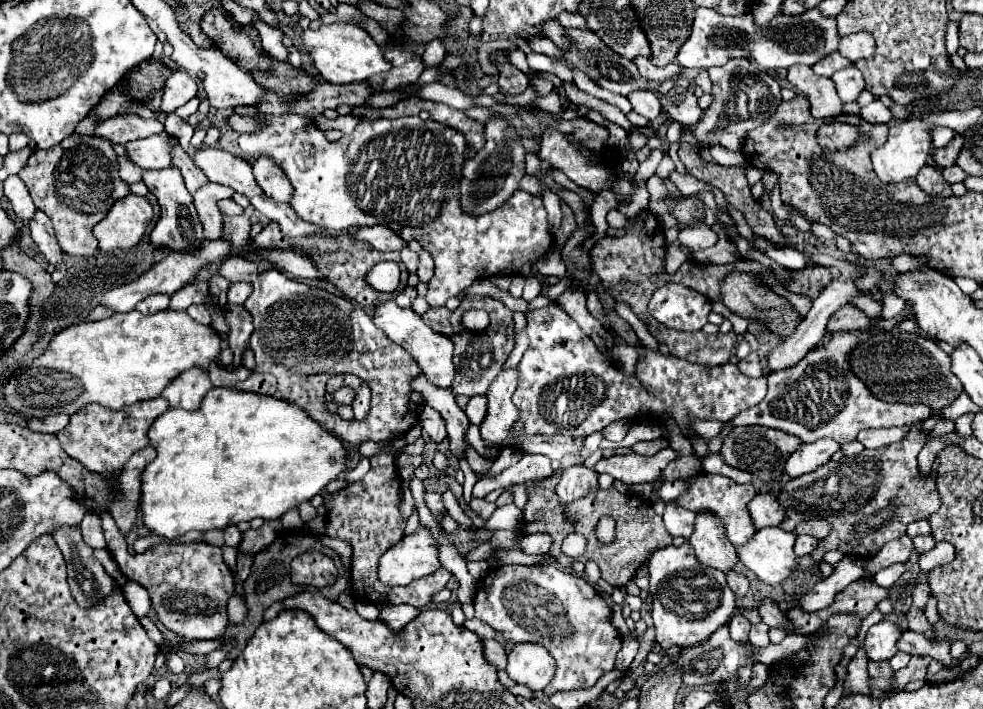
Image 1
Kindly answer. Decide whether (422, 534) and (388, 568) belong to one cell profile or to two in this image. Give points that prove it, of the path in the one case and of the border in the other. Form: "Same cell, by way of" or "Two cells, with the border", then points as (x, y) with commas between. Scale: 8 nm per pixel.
Same cell, by way of (408, 550), (403, 571)

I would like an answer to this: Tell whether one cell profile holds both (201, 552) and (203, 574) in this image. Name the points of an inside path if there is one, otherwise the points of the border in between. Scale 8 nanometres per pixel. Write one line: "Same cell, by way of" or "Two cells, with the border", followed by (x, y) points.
Same cell, by way of (208, 564)

